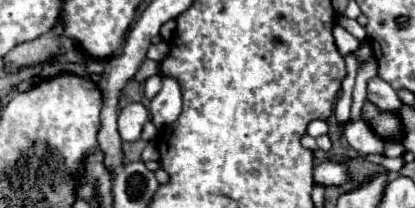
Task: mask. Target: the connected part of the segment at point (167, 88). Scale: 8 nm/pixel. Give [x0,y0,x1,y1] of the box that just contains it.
[151,76,181,130]

